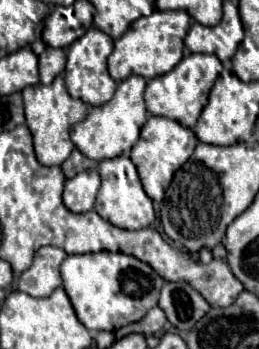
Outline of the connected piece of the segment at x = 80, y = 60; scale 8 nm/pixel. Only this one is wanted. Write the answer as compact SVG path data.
M90 28L82 38L78 38L76 42L72 42L72 46L68 46L66 56L66 72L64 72L64 80L66 80L66 88L70 92L72 98L78 98L82 102L86 102L88 106L102 106L104 102L108 102L116 90L116 82L110 78L108 68L106 68L106 60L112 52L112 38L108 34L104 34L102 30Z

